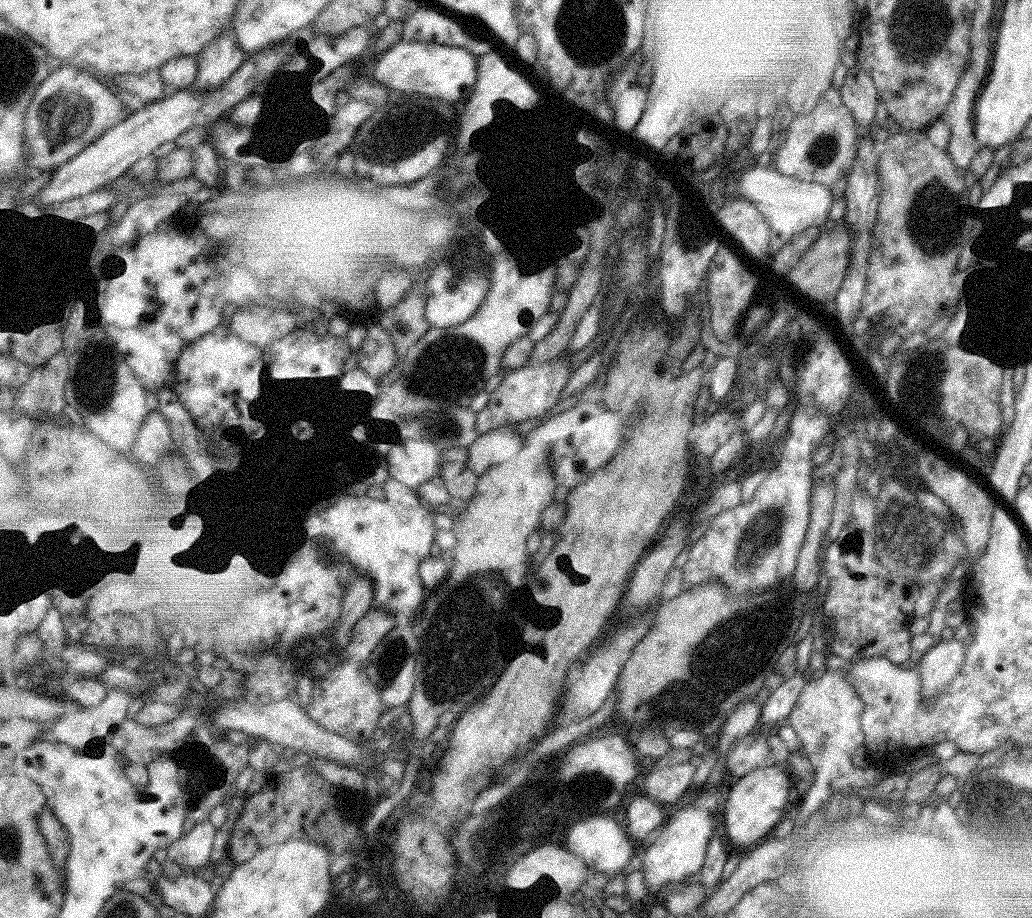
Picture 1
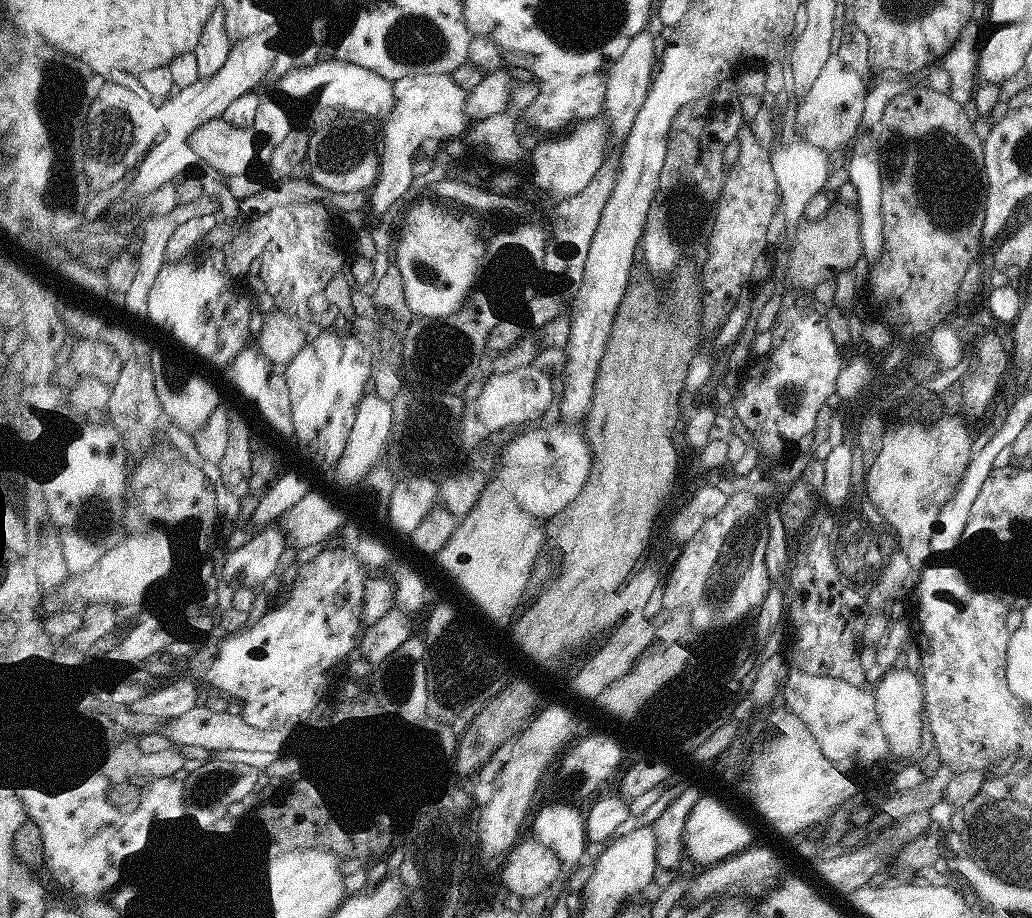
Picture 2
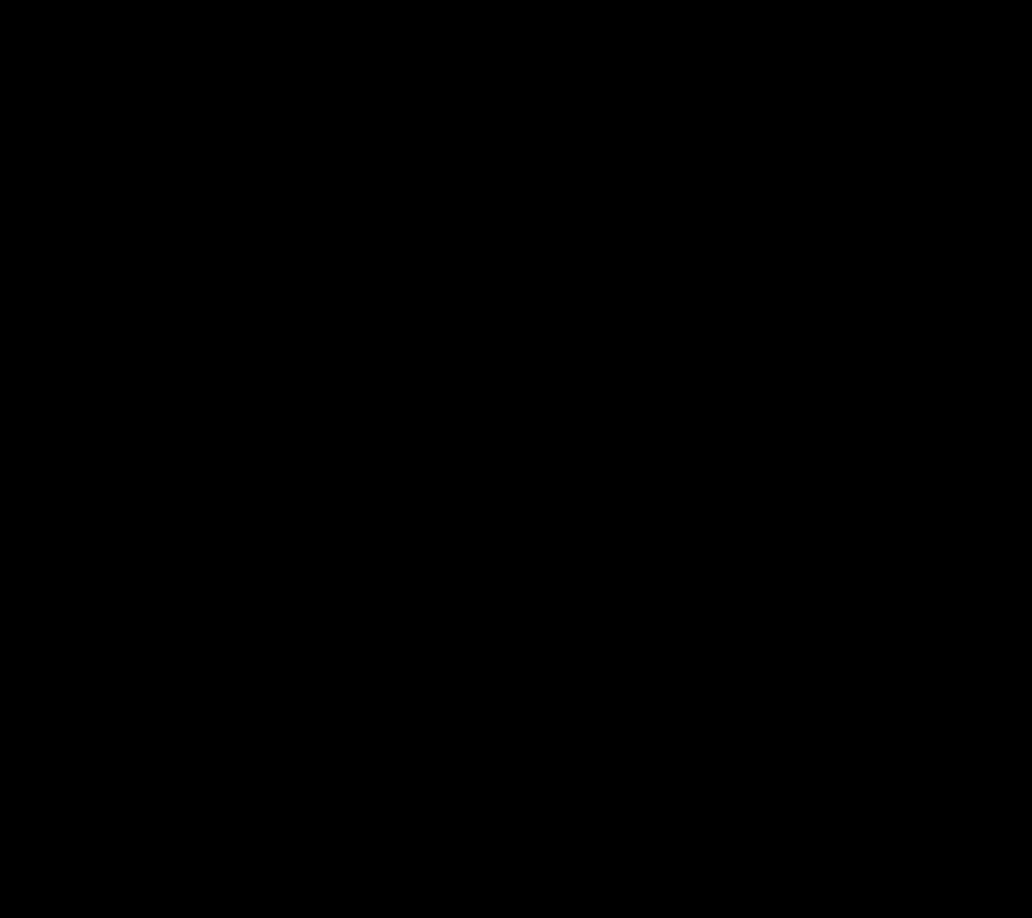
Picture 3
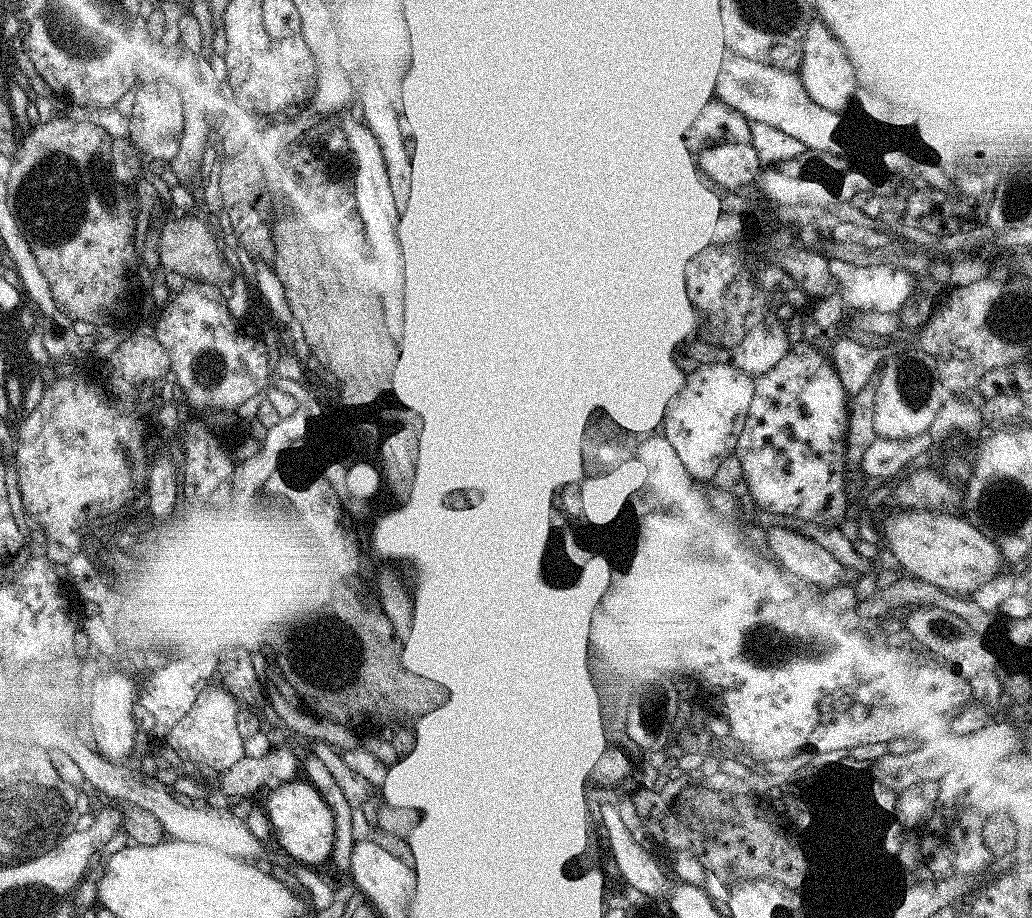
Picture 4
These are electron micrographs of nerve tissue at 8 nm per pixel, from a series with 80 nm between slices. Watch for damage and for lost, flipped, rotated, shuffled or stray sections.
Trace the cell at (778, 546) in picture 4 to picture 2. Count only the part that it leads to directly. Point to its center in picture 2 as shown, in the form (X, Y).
(250, 566)

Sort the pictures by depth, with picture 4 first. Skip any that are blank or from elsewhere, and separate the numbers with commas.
4, 2, 1

